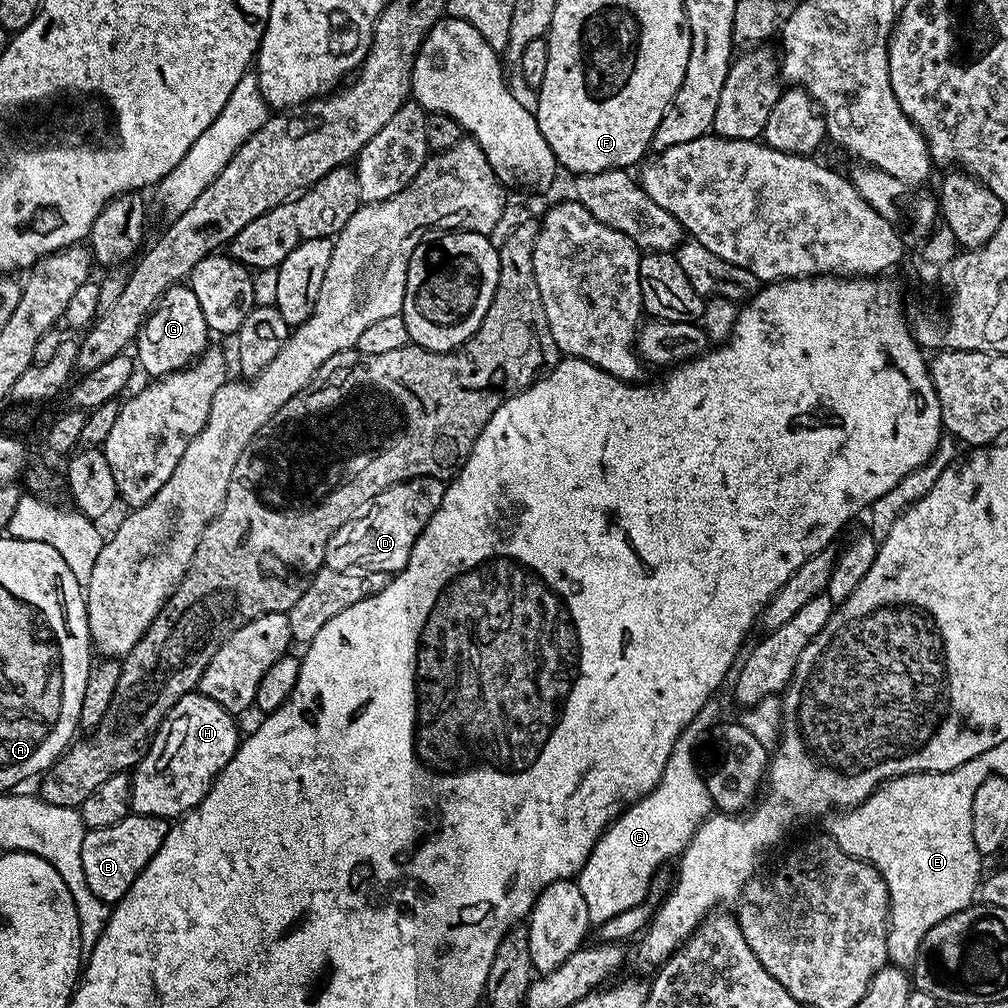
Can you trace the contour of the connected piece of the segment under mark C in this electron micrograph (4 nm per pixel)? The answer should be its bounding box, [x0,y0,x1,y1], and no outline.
[575,698,724,925]

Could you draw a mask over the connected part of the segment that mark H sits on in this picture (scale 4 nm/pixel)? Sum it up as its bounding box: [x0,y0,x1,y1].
[131,690,242,818]

